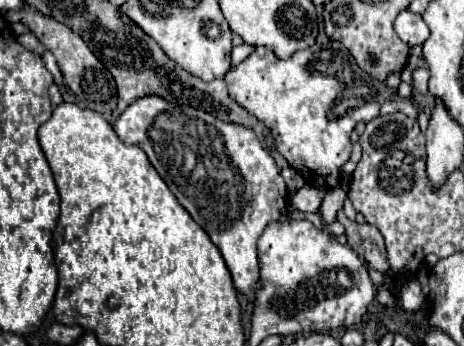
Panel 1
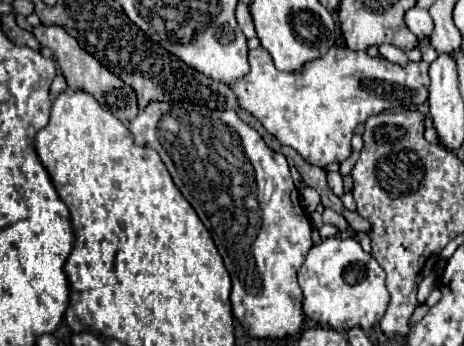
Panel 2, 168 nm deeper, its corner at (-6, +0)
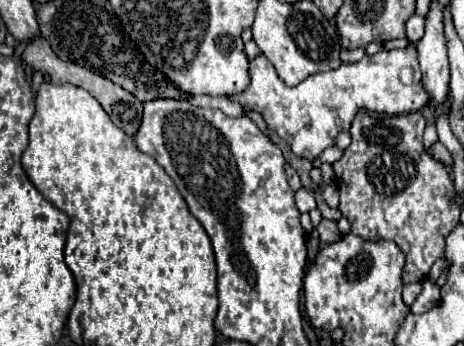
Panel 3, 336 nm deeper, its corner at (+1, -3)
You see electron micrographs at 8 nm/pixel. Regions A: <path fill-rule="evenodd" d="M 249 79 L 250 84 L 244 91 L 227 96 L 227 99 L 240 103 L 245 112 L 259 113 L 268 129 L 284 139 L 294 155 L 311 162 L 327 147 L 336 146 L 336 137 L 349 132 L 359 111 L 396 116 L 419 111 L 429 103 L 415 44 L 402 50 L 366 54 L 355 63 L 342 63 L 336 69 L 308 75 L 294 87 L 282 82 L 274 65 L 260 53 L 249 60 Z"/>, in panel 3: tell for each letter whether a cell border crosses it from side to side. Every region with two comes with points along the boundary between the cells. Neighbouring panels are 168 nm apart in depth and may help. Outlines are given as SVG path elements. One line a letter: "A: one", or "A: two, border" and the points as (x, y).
A: one

